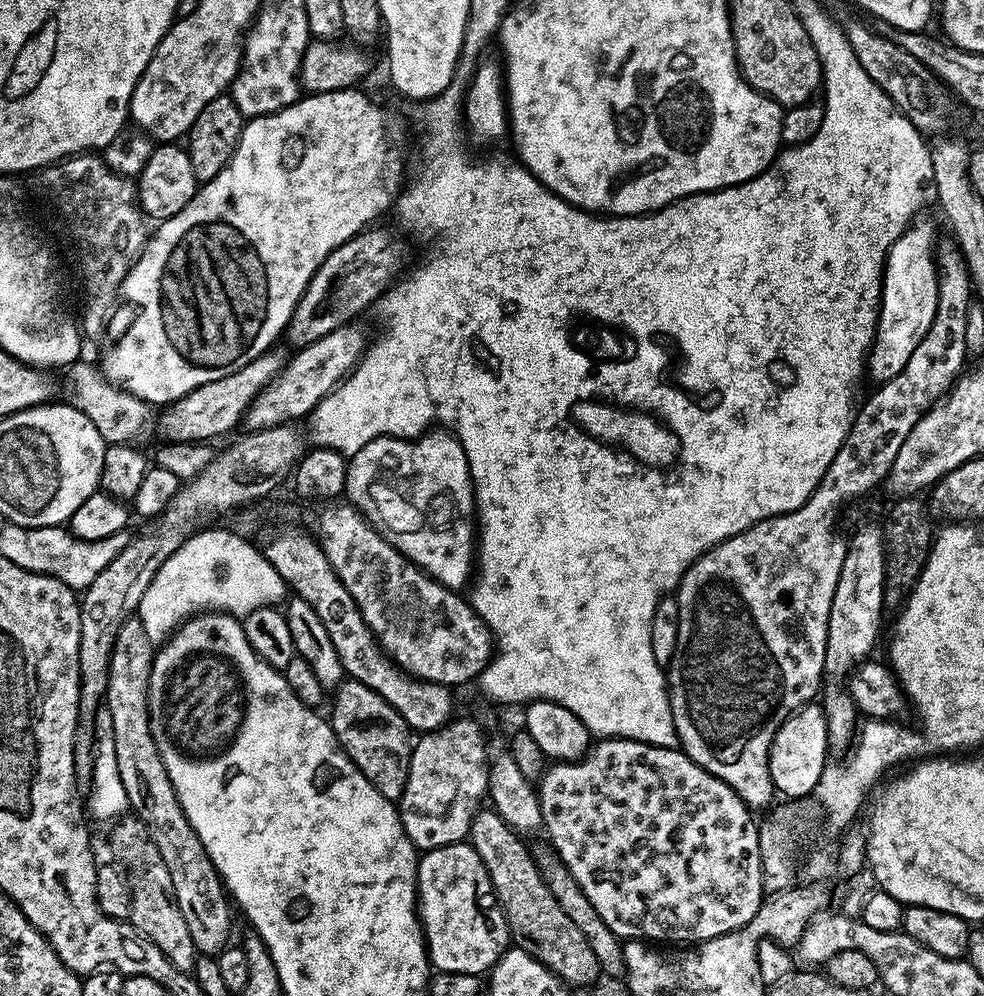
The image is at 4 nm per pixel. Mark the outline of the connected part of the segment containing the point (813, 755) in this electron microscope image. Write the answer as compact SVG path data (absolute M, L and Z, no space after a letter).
M816 702L806 704L784 719L772 739L768 769L773 789L779 795L781 792L782 795L788 796L784 798L811 797L814 786L818 786L818 778L822 778L824 765L829 763L829 760L828 727L823 707Z

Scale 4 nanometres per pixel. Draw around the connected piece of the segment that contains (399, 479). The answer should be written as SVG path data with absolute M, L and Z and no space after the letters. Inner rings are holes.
M429 430L423 436L414 440L399 440L397 436L379 436L376 440L366 442L366 446L362 446L362 450L358 450L348 460L348 473L346 474L343 495L384 535L385 540L392 543L413 564L417 564L424 572L428 573L433 580L445 584L450 589L460 590L463 589L464 583L467 585L473 579L474 561L478 556L476 495L472 489L472 475L466 458L466 450L462 450L460 441L456 439L451 431Z

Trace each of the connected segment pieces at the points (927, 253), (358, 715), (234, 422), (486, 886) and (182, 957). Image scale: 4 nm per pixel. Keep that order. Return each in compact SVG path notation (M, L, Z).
M917 218L909 224L903 236L899 236L888 251L884 262L884 287L880 290L880 316L876 319L876 337L868 349L866 372L876 382L893 380L910 354L918 350L918 342L926 338L938 310L940 277L934 249L938 244L936 228L925 218Z
M341 680L334 695L336 701L332 704L330 723L342 751L352 759L354 766L358 766L358 770L362 770L378 794L390 801L399 801L408 781L414 743L408 724L398 714L398 710L394 710L394 706L382 698L382 694L370 690L370 686L362 686L362 682L357 680Z
M276 351L263 352L242 370L234 370L234 374L218 378L218 382L206 382L190 390L190 394L172 401L160 416L160 428L168 435L165 437L172 442L209 442L215 436L226 435L231 428L239 429L250 405L264 387L280 375L280 369L286 363L286 356Z
M461 842L427 849L416 865L416 895L424 939L428 945L428 959L436 972L480 976L494 967L501 954L509 947L510 933L504 912L496 900L490 874L482 858L472 849L471 843Z
M121 819L112 832L112 844L116 847L119 863L128 871L128 879L132 886L132 914L130 922L142 936L145 936L180 972L191 973L196 967L198 955L194 946L194 938L190 938L190 930L186 930L186 918L182 918L182 910L178 910L178 902L174 898L174 882L170 882L170 870L166 870L166 862L162 862L162 854L158 854L158 846L150 838L146 826L141 820Z

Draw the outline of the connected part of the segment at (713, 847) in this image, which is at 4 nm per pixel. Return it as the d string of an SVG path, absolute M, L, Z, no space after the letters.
M600 738L600 740L591 745L588 751L580 757L579 760L562 760L552 762L545 767L538 781L538 795L540 797L540 809L542 810L543 831L548 831L548 836L552 839L551 847L554 849L560 860L568 867L570 874L574 874L574 878L578 882L578 886L582 886L582 890L586 894L586 898L590 898L590 906L594 906L594 910L598 910L598 914L602 918L602 922L606 922L606 926L610 926L610 930L615 936L621 938L639 938L645 942L660 942L656 940L672 940L668 942L684 942L680 940L692 940L691 942L699 942L709 940L715 936L721 936L726 932L736 932L743 930L748 922L754 918L758 912L759 904L764 900L766 889L764 886L764 871L762 870L762 854L760 853L760 834L761 825L756 825L753 809L742 802L742 798L738 798L738 794L730 787L726 786L726 782L722 782L718 778L714 778L714 774L710 774L706 770L702 770L702 766L698 766L684 751L679 747L675 748L659 748L653 744L643 744L641 740L633 740L631 738Z

